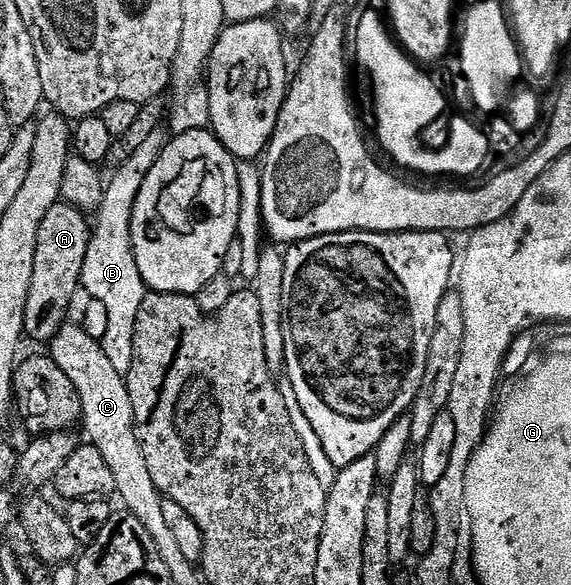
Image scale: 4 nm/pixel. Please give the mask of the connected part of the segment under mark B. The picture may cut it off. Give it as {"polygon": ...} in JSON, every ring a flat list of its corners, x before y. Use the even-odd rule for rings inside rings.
{"polygon":[[158,129,127,157,127,161,116,168,113,180,108,180,105,189,105,200,101,202,100,211,95,215,95,226,91,231,87,257,83,261,83,273,80,286,85,295,103,301,107,305,108,335,99,342,107,353,111,365,121,375,126,376,131,369,133,356,133,330,135,321,139,317,139,305,143,305,147,288,143,277,139,273,139,265,135,261,133,241,131,239,131,217,135,209,135,201,139,197,139,189,151,173,155,161,163,153,167,135,164,130],[165,134,165,135,164,135],[97,219,97,223,96,223]]}

